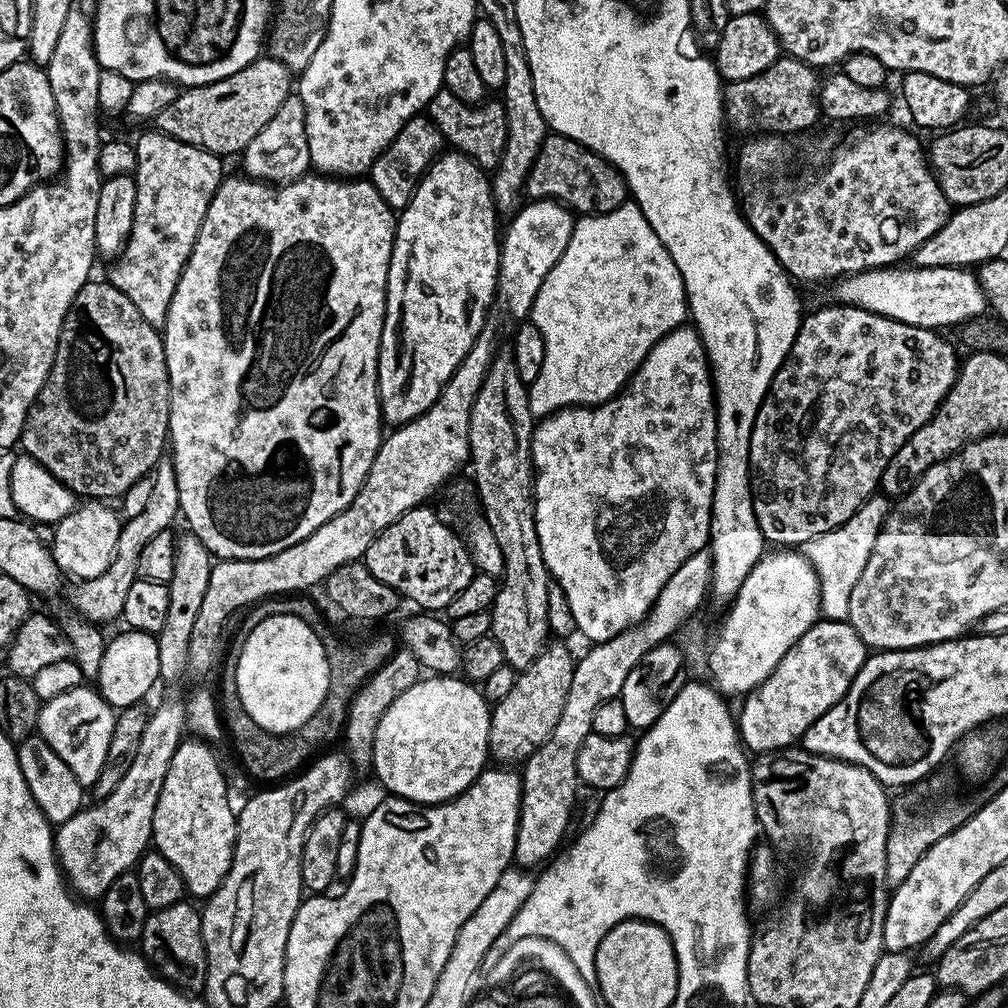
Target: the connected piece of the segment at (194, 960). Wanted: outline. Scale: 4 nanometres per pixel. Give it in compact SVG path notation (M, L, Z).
M181 902L149 911L146 926L142 926L138 948L144 959L165 980L189 994L196 994L203 989L208 977L208 955L202 934L201 913L188 903L192 902Z

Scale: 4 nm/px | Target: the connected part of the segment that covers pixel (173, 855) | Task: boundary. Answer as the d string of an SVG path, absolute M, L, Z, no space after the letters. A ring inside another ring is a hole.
M199 738L181 739L170 758L170 766L158 794L158 806L154 810L152 844L155 851L161 852L166 862L170 862L170 866L174 866L178 874L182 874L182 882L189 897L207 898L216 893L230 870L236 845L237 813L234 808L232 812L232 804L228 801L228 784L224 781L224 772L220 769L212 748L211 743Z

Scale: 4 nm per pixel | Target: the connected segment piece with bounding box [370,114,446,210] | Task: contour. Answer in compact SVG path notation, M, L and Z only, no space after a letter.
M427 114L411 116L406 126L402 126L402 130L394 134L390 146L382 150L382 154L378 154L378 158L372 164L370 179L373 186L392 209L403 210L410 202L417 184L428 171L428 167L445 148L444 135L440 133L438 126L434 126L434 122Z

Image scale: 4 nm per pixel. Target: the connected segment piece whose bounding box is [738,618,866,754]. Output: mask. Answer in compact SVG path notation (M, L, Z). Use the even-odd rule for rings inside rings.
M817 620L814 626L810 626L810 630L806 630L806 634L802 634L802 638L798 638L796 647L784 655L782 662L774 666L770 678L763 680L753 692L743 697L744 705L740 712L738 708L738 727L743 747L752 754L793 747L815 720L822 718L826 710L830 710L844 697L858 670L862 670L865 659L866 646L851 624L843 620Z

